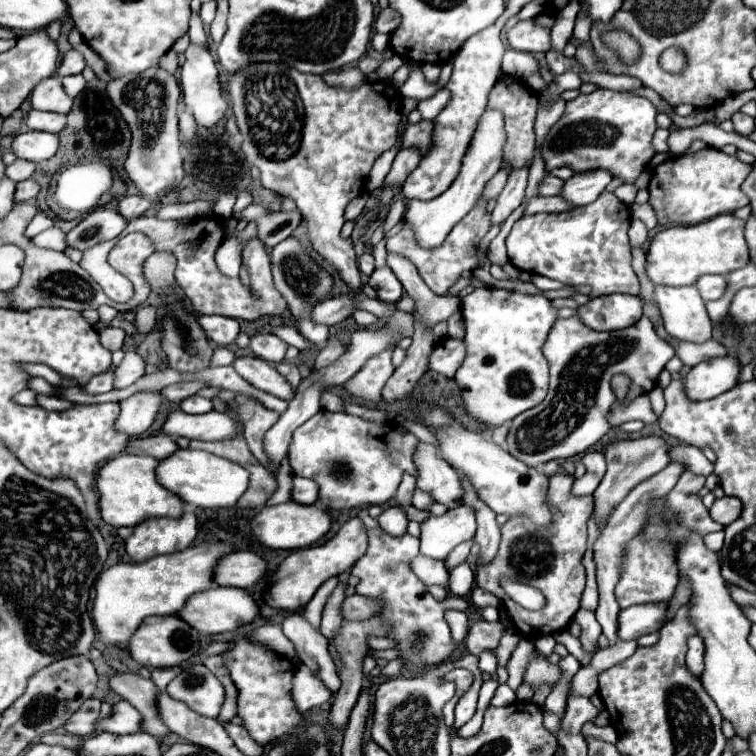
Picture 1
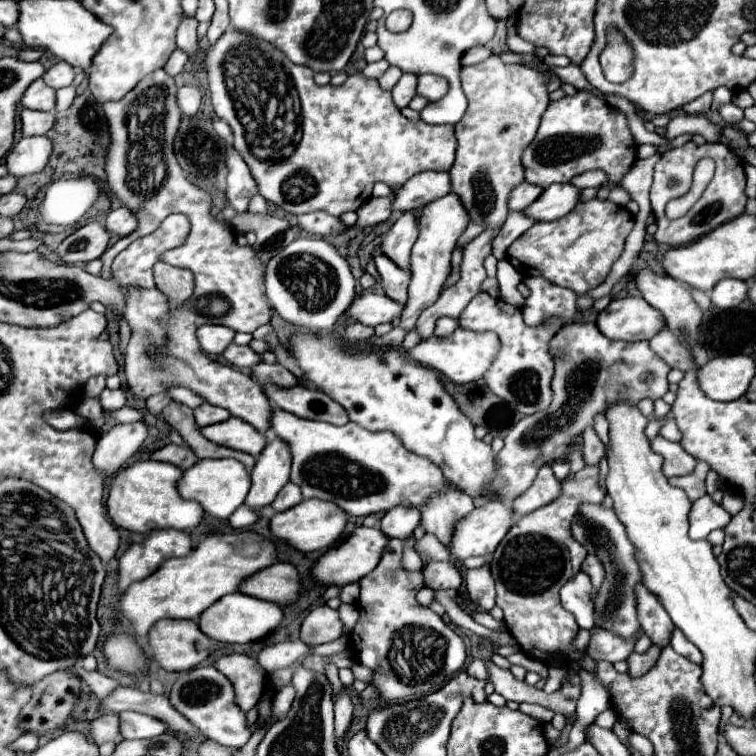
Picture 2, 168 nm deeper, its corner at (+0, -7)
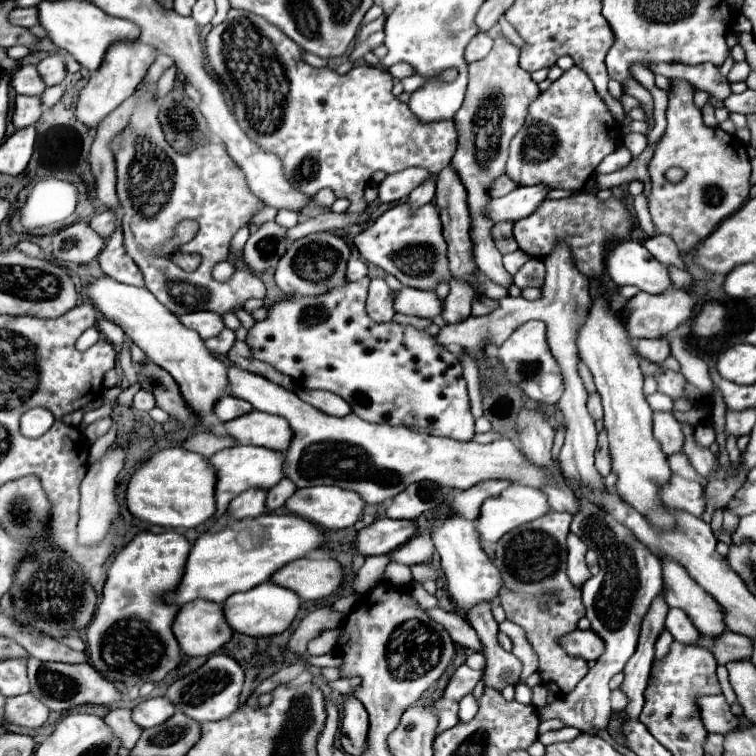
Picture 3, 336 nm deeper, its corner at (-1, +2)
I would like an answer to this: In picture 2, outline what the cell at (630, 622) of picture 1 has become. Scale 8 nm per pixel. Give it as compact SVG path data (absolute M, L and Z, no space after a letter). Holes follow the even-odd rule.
M599 630L591 636L585 652L593 658L593 660L605 660L605 662L619 662L625 660L631 652L633 652L633 642L619 638L617 634L609 632L609 630Z

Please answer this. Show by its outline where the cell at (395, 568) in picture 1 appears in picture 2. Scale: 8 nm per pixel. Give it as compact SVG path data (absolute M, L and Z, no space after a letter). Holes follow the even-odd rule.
M389 542L381 562L373 572L359 580L361 596L357 602L359 620L349 636L349 646L357 662L373 670L371 684L385 702L413 700L433 690L439 690L453 674L465 666L465 644L441 616L417 602L417 592L423 588L421 572L401 568L403 542Z

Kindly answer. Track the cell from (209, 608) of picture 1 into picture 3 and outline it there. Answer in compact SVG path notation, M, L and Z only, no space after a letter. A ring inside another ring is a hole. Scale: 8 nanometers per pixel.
M266 581L262 585L256 585L254 589L230 595L224 601L224 615L228 625L234 631L250 635L250 637L268 637L268 635L278 635L286 631L290 623L294 621L298 607L300 607L300 599L298 595L294 595L294 591L284 589L272 581Z

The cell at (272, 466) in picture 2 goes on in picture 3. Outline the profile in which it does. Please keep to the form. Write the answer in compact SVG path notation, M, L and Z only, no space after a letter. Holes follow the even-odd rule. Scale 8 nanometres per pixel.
M248 489L244 493L240 493L234 503L230 503L228 507L228 513L232 515L234 521L238 519L248 519L248 517L258 517L264 513L264 507L266 507L266 495L268 495L268 489Z

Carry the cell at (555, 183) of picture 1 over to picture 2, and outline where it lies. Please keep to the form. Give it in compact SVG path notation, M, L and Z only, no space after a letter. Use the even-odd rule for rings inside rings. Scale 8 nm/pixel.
M521 184L521 186L515 186L511 190L511 196L509 196L509 208L511 210L523 210L527 208L527 204L531 204L537 194L541 194L543 188L537 188L537 186L531 186L531 184Z

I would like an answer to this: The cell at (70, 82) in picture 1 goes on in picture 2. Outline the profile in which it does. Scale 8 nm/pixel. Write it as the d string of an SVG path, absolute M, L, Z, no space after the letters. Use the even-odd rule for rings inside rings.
M73 86L59 88L59 90L57 90L57 106L55 106L55 110L57 110L57 112L67 110L67 108L73 104L73 100L75 100L75 88L73 88Z

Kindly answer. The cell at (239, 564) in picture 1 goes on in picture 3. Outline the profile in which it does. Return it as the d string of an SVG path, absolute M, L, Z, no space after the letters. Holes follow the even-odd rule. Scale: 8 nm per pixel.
M298 559L292 563L286 563L270 581L274 581L280 587L294 589L300 599L312 601L322 599L338 589L342 583L344 573L340 565L332 559Z

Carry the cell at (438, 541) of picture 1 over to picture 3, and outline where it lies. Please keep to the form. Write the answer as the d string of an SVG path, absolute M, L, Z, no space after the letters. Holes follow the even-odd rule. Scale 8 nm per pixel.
M514 483L498 497L490 497L482 503L476 519L480 541L496 543L504 533L526 521L534 521L534 517L542 517L542 513L548 513L546 495L536 487Z

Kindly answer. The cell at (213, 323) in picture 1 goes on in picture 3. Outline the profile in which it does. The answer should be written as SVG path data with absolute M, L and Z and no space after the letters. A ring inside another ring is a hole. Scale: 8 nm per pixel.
M198 311L198 313L186 313L180 317L180 321L188 327L194 329L200 339L210 339L216 337L226 325L222 321L222 317L218 313L210 313L210 311Z

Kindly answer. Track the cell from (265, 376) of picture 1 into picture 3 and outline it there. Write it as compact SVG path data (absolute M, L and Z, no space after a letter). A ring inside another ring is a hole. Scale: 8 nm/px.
M298 385L298 387L294 389L294 393L296 393L302 401L310 403L312 407L316 407L316 409L328 413L328 415L344 417L344 415L348 415L348 413L352 411L350 405L348 405L342 397L338 397L336 393L330 393L330 391L312 391L312 389L306 389L306 387L300 387L300 385Z

